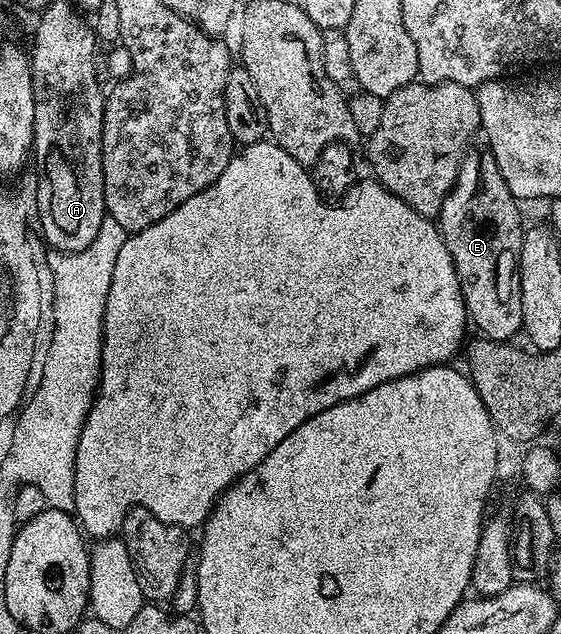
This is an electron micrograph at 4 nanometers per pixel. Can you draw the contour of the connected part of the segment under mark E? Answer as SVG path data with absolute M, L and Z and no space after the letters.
M470 151L463 157L454 185L436 218L456 267L467 318L481 336L503 343L519 336L522 327L518 256L524 224L518 205L494 156L489 151Z

